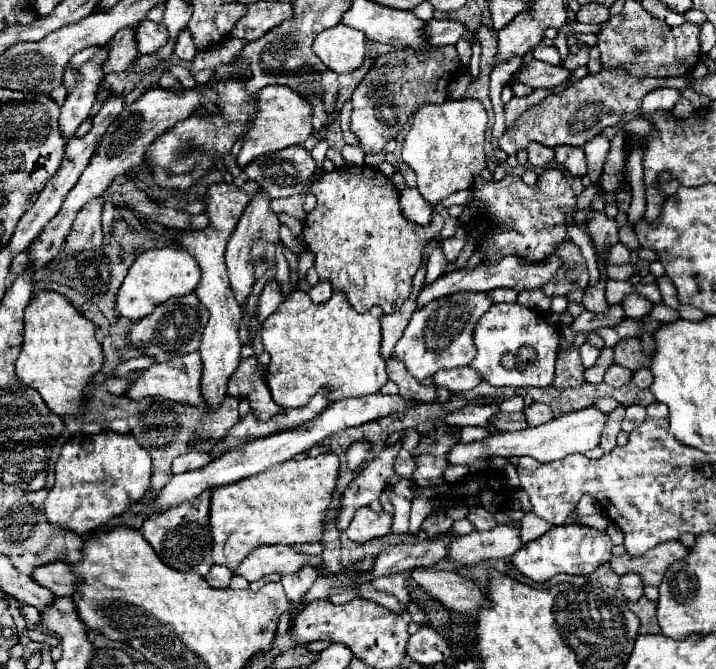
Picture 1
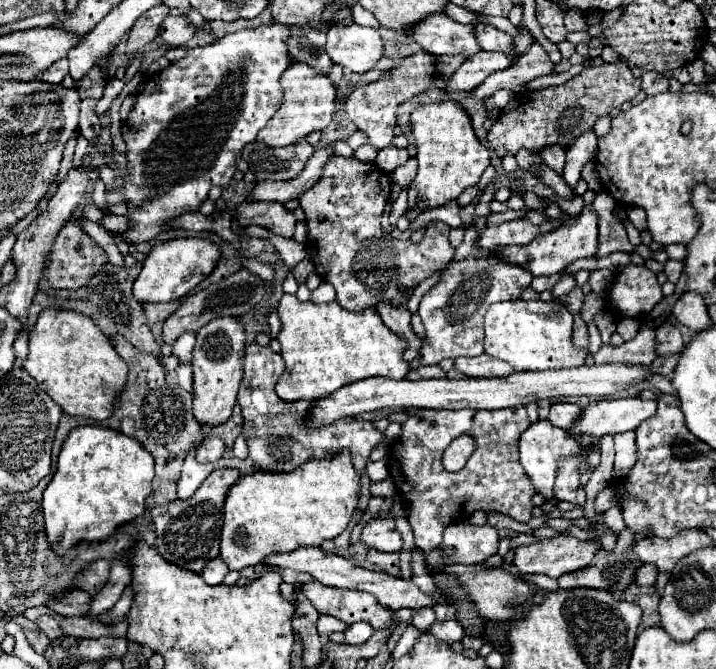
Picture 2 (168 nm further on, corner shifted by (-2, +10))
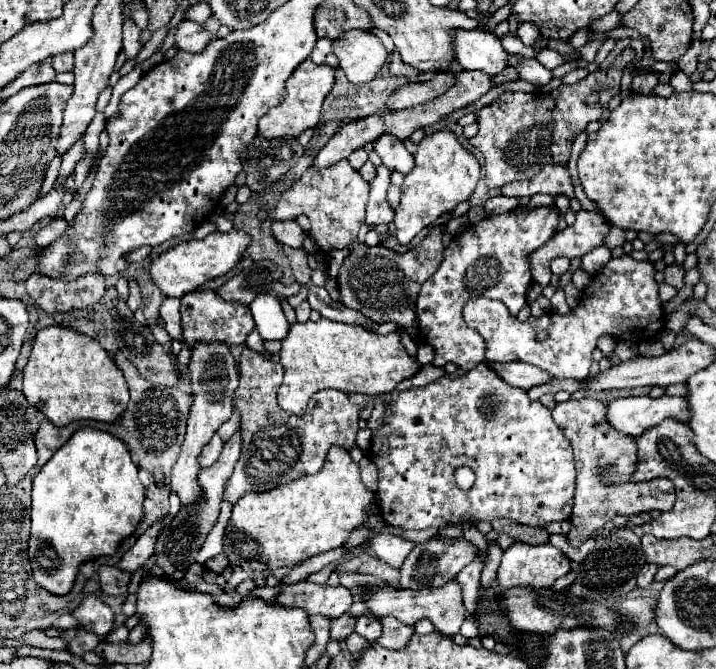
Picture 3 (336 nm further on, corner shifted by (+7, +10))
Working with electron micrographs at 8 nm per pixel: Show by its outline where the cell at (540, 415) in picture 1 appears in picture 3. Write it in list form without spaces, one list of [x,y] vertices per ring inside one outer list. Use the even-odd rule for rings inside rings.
[[[581,398],[561,402],[553,408],[553,420],[561,432],[569,438],[575,450],[577,488],[573,498],[571,530],[567,540],[571,546],[579,546],[591,538],[593,532],[605,526],[615,516],[633,516],[641,512],[659,510],[665,512],[675,504],[675,488],[665,478],[653,478],[647,482],[633,482],[631,474],[637,470],[637,446],[635,438],[617,432],[605,420],[607,404],[595,398]]]

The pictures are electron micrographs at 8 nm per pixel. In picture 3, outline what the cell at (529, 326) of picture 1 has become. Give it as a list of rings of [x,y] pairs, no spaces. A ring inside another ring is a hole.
[[[619,256],[619,258],[611,258],[605,268],[601,272],[597,272],[589,284],[589,288],[583,292],[581,298],[589,298],[589,300],[581,300],[575,310],[571,314],[543,314],[539,318],[531,316],[527,322],[519,322],[517,318],[513,318],[509,314],[509,310],[505,308],[505,304],[489,300],[489,298],[471,298],[465,308],[463,308],[463,318],[465,322],[475,328],[487,342],[487,350],[485,356],[487,360],[493,362],[525,362],[537,368],[543,368],[547,372],[551,372],[555,378],[577,378],[583,380],[589,376],[589,368],[591,368],[591,354],[597,348],[597,340],[601,336],[613,336],[617,342],[623,340],[633,340],[633,342],[641,342],[641,340],[649,340],[659,336],[659,332],[663,330],[663,304],[659,298],[659,284],[655,282],[655,266],[649,260],[635,260],[631,256]],[[537,330],[547,330],[549,338],[545,342],[537,342],[535,334]]]

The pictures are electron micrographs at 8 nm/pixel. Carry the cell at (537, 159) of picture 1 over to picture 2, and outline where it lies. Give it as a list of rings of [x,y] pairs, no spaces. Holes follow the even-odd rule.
[[[546,146],[542,152],[538,152],[540,154],[540,158],[542,158],[542,162],[546,164],[546,166],[550,166],[554,172],[558,172],[558,174],[562,174],[562,168],[564,168],[564,162],[566,162],[566,158],[564,158],[564,148],[562,146]]]

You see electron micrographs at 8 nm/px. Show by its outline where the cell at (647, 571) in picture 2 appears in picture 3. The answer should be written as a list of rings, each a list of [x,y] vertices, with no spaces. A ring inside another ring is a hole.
[[[645,564],[645,566],[641,568],[639,576],[637,576],[637,586],[639,586],[639,588],[647,588],[647,586],[653,582],[657,570],[659,570],[659,568],[657,568],[655,564]]]

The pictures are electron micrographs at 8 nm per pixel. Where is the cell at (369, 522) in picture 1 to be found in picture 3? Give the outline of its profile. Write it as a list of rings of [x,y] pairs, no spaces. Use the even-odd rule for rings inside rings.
[[[373,532],[369,542],[369,550],[383,562],[391,564],[393,568],[401,568],[401,564],[405,562],[405,558],[413,548],[415,548],[413,542],[407,542],[405,538],[385,534],[385,532]]]

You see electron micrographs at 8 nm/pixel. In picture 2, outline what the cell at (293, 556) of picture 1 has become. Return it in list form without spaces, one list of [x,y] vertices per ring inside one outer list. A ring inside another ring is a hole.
[[[296,548],[294,552],[284,552],[284,554],[274,554],[274,556],[266,556],[266,560],[262,560],[264,564],[270,566],[278,566],[278,568],[292,568],[296,572],[306,572],[310,574],[314,580],[326,584],[326,586],[334,586],[334,588],[348,588],[348,590],[364,590],[370,592],[372,596],[378,598],[378,602],[382,606],[388,606],[392,610],[400,610],[400,608],[424,608],[424,606],[432,606],[434,598],[426,596],[420,592],[420,588],[416,584],[408,584],[398,576],[390,576],[386,572],[374,572],[374,570],[366,570],[356,566],[350,558],[338,556],[338,554],[330,554],[324,552],[322,548]]]

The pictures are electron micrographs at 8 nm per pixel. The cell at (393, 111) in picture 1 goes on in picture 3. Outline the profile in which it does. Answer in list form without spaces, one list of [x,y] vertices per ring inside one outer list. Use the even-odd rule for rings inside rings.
[[[379,136],[375,140],[375,152],[383,158],[383,164],[390,171],[409,174],[415,166],[415,160],[411,152],[405,148],[405,144],[393,136]]]

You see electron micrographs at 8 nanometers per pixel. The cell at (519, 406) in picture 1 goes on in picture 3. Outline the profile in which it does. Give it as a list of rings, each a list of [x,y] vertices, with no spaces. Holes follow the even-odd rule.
[[[485,362],[479,364],[475,370],[459,376],[459,378],[443,376],[443,378],[429,382],[421,388],[409,388],[409,390],[399,392],[393,400],[387,402],[383,424],[381,424],[381,428],[377,428],[373,432],[371,446],[369,446],[367,454],[369,454],[369,458],[373,458],[373,462],[379,470],[379,488],[375,492],[375,498],[377,498],[381,518],[385,524],[395,526],[395,528],[425,530],[429,526],[443,528],[447,524],[477,524],[479,520],[495,520],[495,518],[511,518],[517,524],[545,528],[551,522],[563,522],[563,520],[569,520],[569,516],[571,516],[573,494],[575,494],[575,462],[573,462],[573,450],[571,450],[569,440],[563,436],[563,432],[559,432],[557,424],[551,418],[549,408],[545,408],[541,402],[529,400],[525,390],[513,388],[511,384],[505,384],[505,380],[501,380],[493,372],[493,368],[485,368]],[[459,466],[469,466],[475,472],[475,484],[469,490],[461,490],[455,484],[455,470]]]

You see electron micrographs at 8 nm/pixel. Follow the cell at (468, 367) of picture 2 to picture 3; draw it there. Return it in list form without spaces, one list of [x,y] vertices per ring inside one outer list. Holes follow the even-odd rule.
[[[487,362],[505,382],[523,388],[523,390],[531,390],[535,386],[547,384],[553,380],[553,376],[549,376],[549,372],[541,370],[541,368],[533,368],[529,364],[521,364],[521,362],[509,362],[509,364],[493,364]]]

